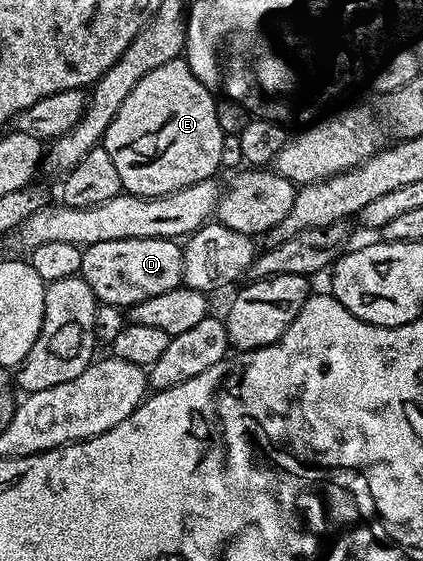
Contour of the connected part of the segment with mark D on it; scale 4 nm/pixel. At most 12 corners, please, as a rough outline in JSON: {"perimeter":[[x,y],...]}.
{"perimeter":[[168,237],[87,245],[79,276],[128,307],[182,285]]}

